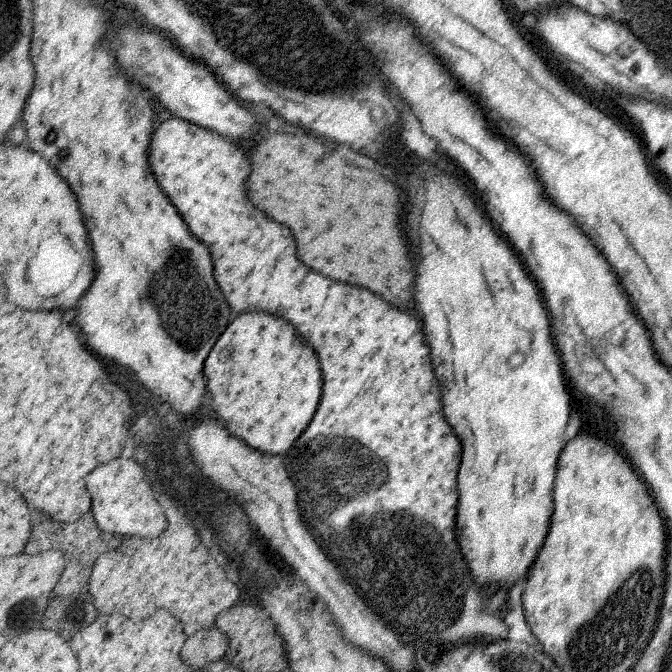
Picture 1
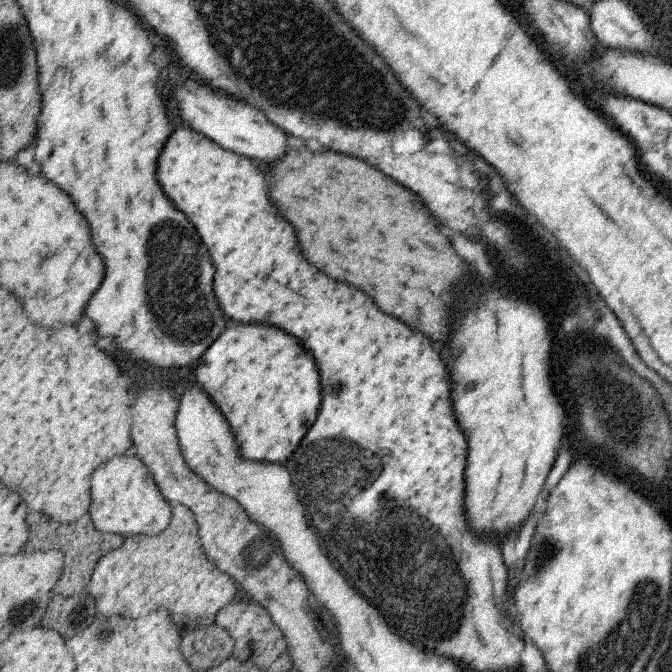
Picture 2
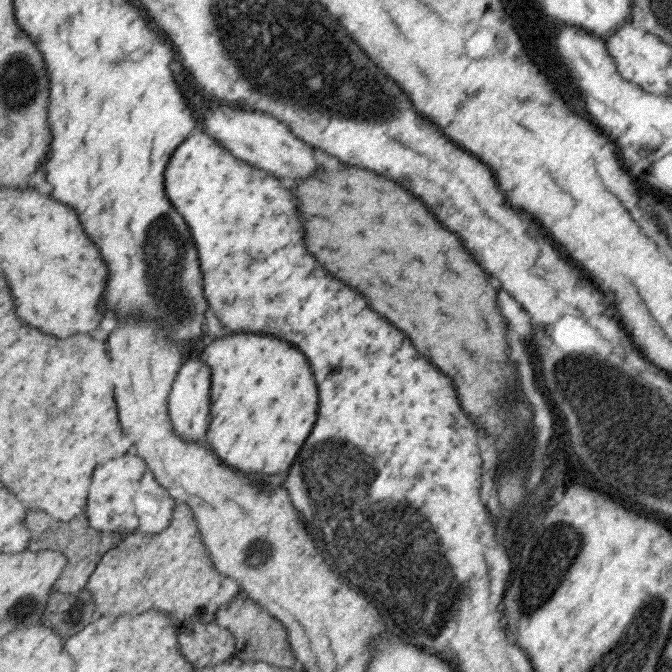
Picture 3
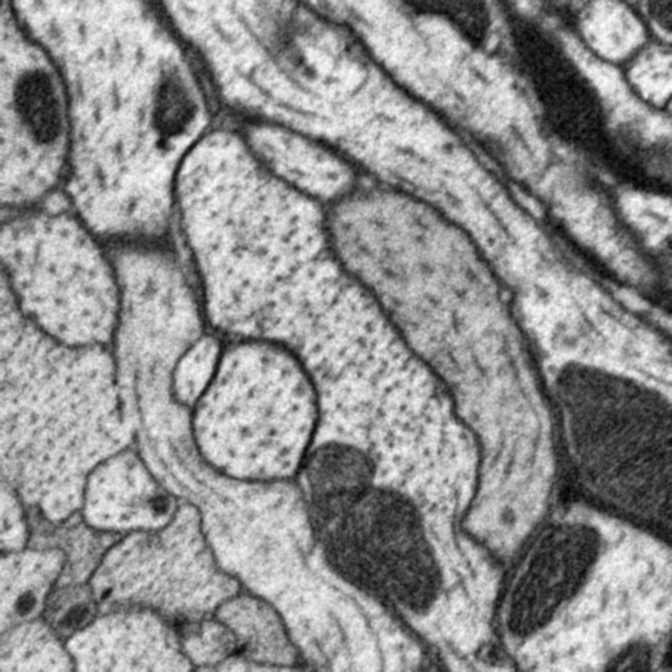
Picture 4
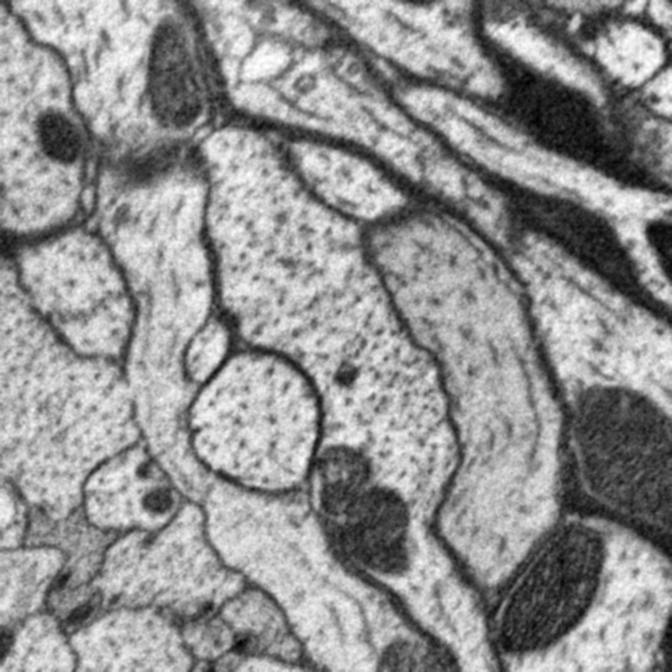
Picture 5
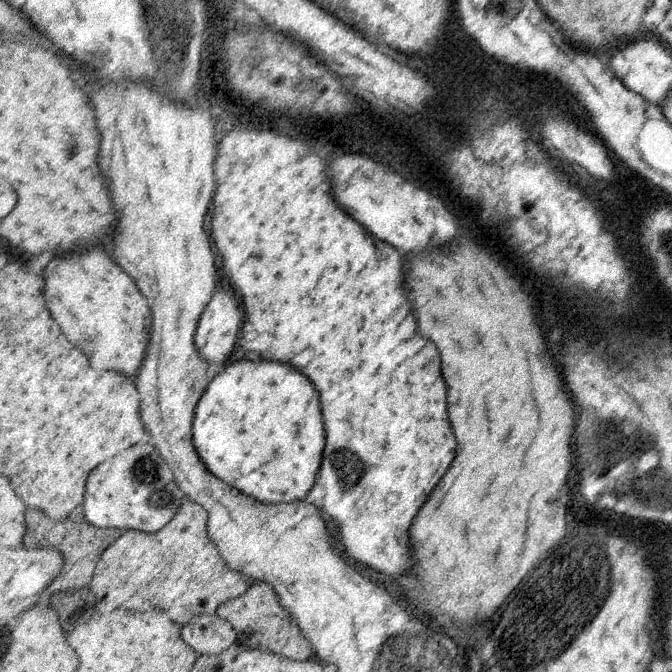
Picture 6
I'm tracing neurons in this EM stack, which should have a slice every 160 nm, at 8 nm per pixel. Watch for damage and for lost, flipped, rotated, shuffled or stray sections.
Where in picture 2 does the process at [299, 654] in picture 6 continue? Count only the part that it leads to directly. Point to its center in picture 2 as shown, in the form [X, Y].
[257, 639]

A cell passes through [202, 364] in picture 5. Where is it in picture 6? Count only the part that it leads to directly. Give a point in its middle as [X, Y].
[218, 334]

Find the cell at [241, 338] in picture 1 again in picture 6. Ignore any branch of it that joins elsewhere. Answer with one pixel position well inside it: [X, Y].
[260, 426]

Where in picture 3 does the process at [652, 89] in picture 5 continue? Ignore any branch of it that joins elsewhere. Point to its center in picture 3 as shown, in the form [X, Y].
[643, 58]

